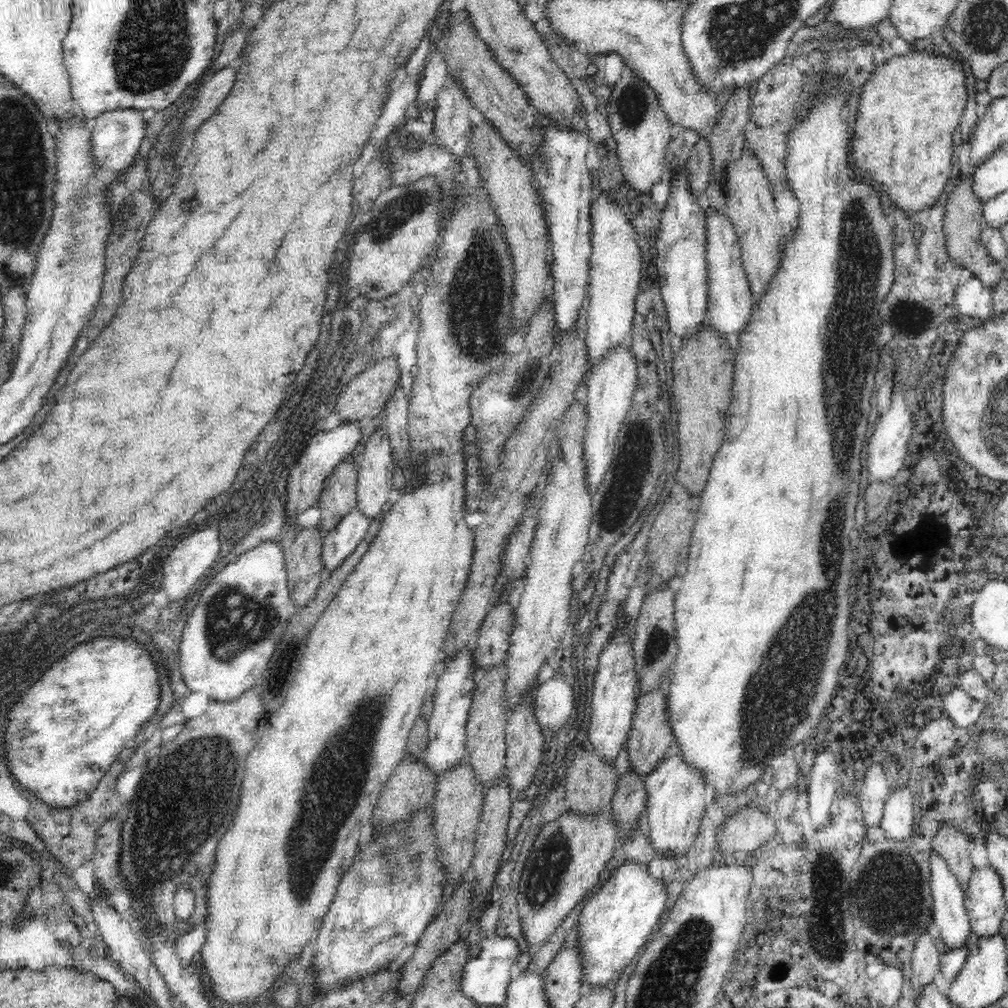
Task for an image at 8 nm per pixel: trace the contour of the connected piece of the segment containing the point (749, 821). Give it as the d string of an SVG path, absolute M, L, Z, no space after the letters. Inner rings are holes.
M749 806L740 811L730 812L726 822L718 830L718 847L727 856L738 850L754 853L771 837L776 836L775 819L760 811L756 806Z

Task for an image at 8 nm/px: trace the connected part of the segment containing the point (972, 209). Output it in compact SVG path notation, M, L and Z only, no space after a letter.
M968 174L964 178L959 178L954 184L954 190L948 196L946 202L946 212L943 218L943 228L946 234L946 247L948 254L956 261L956 264L962 268L970 270L978 280L986 287L997 288L998 281L1006 280L1004 278L1005 266L992 260L986 247L982 245L981 233L984 222L982 218L983 203L975 197L972 186L973 174Z

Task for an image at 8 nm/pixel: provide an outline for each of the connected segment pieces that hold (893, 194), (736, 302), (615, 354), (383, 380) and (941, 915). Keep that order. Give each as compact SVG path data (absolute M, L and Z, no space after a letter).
M908 52L906 56L893 56L888 60L878 64L876 70L870 74L869 79L864 83L862 96L860 96L860 108L858 108L858 116L856 116L856 124L854 124L853 136L856 140L851 142L851 164L860 172L866 172L870 176L872 182L876 182L876 186L888 196L890 204L896 205L903 214L914 214L918 211L927 211L933 208L938 198L942 195L946 182L951 178L952 171L952 134L959 127L962 113L964 112L967 95L964 82L964 63L958 60L950 60L944 56L934 56L928 52Z
M712 208L704 210L706 213L706 264L708 283L708 320L714 330L724 338L728 338L734 351L738 348L737 339L742 330L747 328L754 310L755 299L752 296L750 283L742 268L741 246L738 243L737 232L729 217L718 216Z
M627 343L612 346L602 354L602 358L592 365L592 371L586 381L585 405L586 420L584 423L584 450L582 460L585 468L586 486L590 494L598 490L602 478L612 462L616 436L626 418L632 396L637 385L637 359Z
M395 356L385 357L376 361L364 372L352 378L349 383L340 390L340 396L336 396L336 410L340 412L342 420L360 420L367 418L369 421L382 413L387 399L394 392L400 381L400 368Z
M932 850L930 854L930 872L931 872L931 895L933 898L933 920L939 930L939 938L951 951L965 945L966 939L971 933L971 924L965 909L965 890L958 884L958 879L946 860Z

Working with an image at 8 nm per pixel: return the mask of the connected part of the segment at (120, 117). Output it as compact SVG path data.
M119 107L118 110L108 110L98 115L91 134L90 144L94 162L103 172L103 178L114 180L118 172L126 171L140 150L147 123L142 117L142 111L133 108Z

